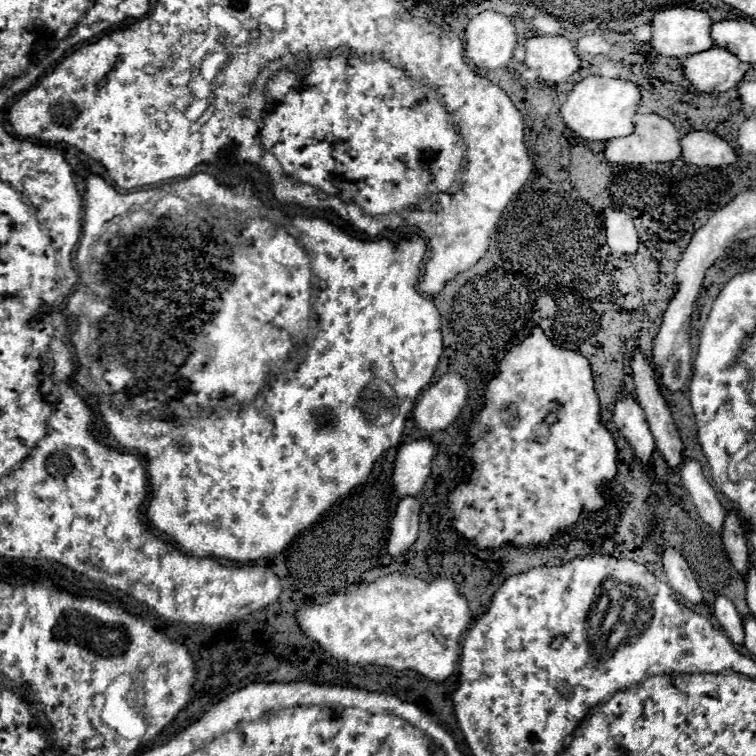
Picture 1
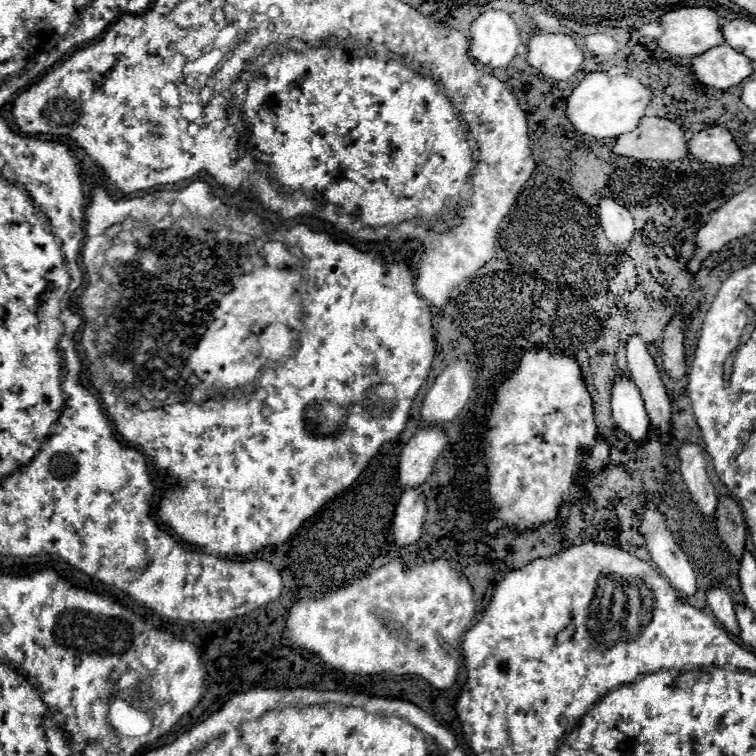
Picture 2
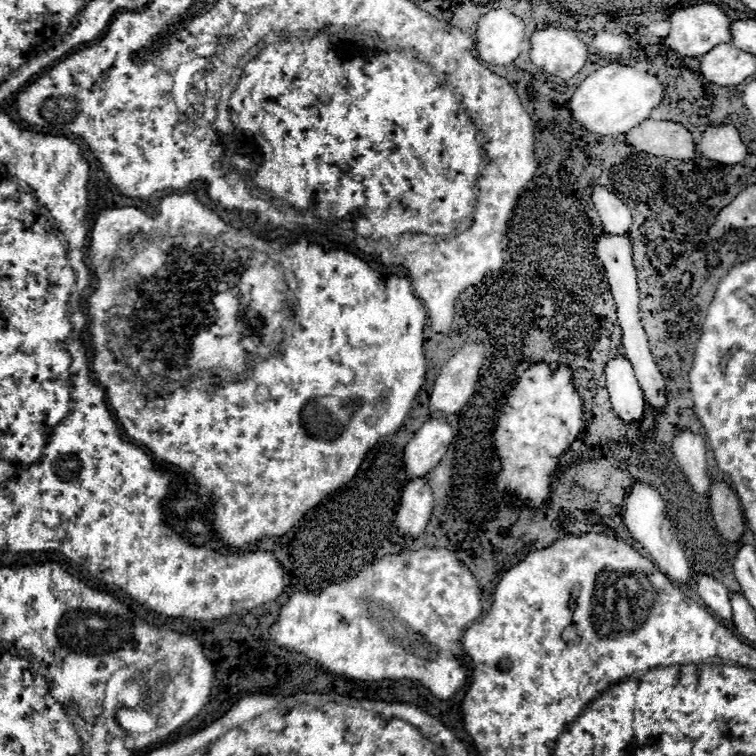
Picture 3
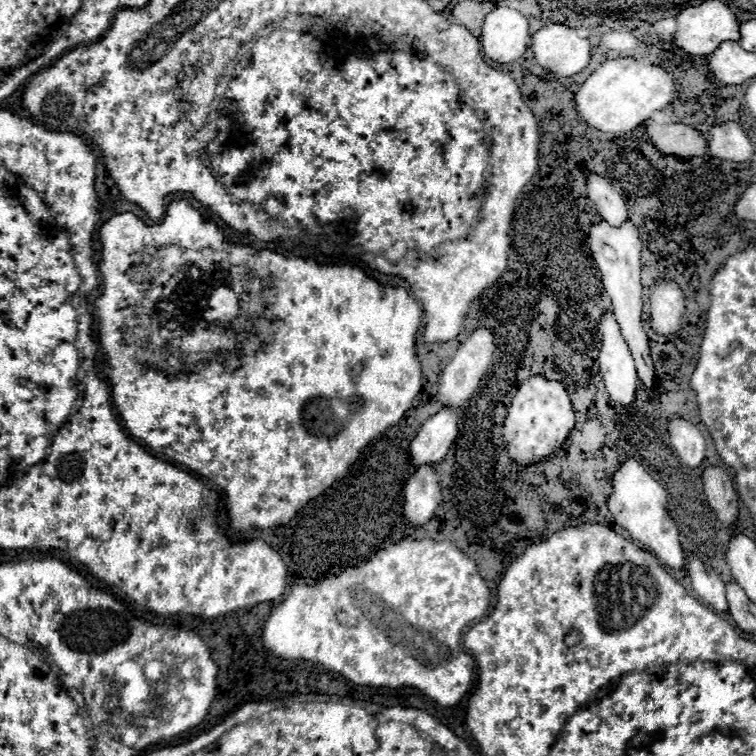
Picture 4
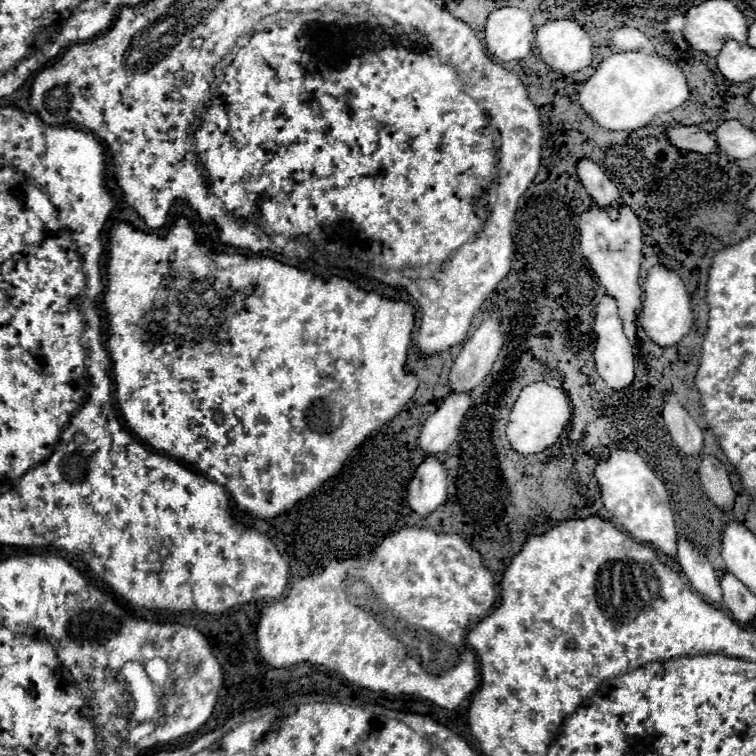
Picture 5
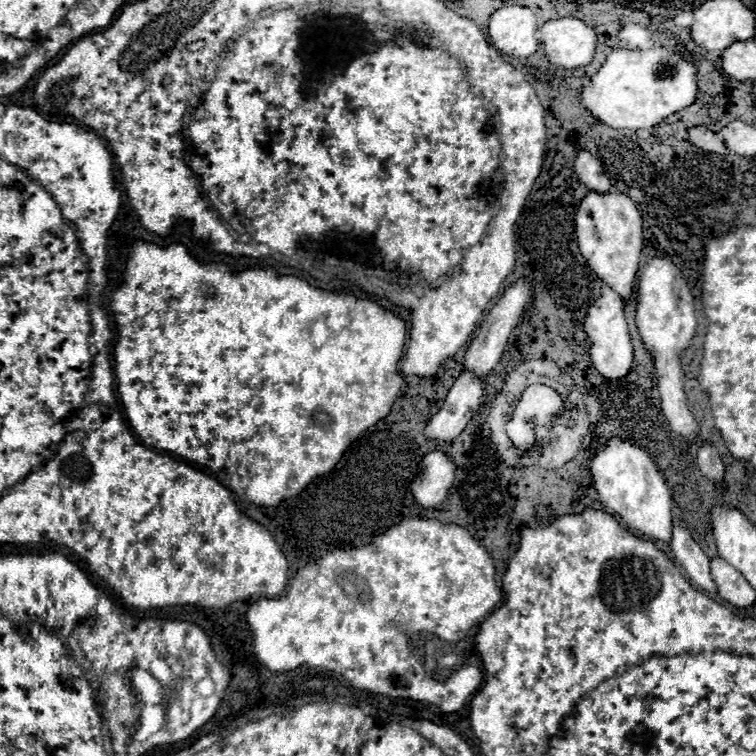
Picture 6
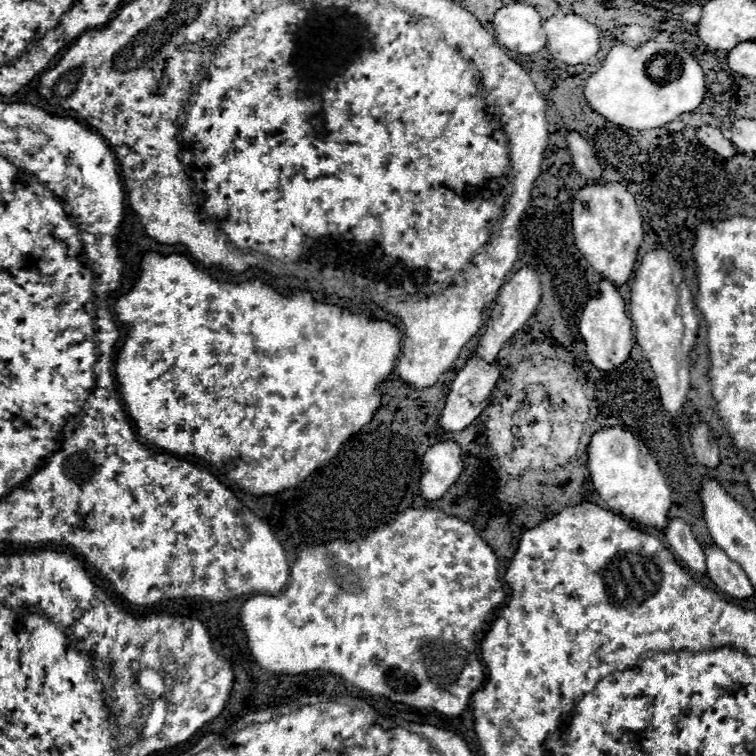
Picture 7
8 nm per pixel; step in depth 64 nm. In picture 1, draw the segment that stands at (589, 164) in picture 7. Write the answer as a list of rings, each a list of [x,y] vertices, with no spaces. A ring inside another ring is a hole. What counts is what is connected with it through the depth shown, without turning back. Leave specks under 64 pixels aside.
[[[606,208],[604,212],[604,230],[606,230],[606,240],[612,252],[622,254],[622,256],[634,256],[638,252],[638,234],[634,228],[634,222],[628,214]]]

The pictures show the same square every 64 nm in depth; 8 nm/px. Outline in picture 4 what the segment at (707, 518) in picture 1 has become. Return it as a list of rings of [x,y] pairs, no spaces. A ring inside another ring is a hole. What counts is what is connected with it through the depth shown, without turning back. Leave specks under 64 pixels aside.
[[[684,418],[670,420],[668,430],[670,430],[670,446],[680,458],[680,462],[690,470],[700,468],[706,452],[706,442],[702,432]]]

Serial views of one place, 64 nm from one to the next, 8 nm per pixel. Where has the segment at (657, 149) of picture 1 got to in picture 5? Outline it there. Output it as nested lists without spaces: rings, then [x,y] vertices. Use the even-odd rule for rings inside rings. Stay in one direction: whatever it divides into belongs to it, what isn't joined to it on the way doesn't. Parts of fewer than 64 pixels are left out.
[[[676,124],[672,128],[666,130],[666,138],[670,144],[674,144],[678,150],[688,150],[688,152],[700,152],[700,154],[708,154],[708,152],[716,152],[716,138],[704,130],[700,130],[698,126],[682,126]]]

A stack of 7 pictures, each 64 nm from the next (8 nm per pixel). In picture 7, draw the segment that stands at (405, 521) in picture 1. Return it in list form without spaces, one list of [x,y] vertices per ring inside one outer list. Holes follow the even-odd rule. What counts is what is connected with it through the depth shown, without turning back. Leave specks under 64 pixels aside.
[[[438,442],[422,458],[422,476],[418,482],[420,496],[426,502],[440,500],[462,472],[460,446],[456,442]]]

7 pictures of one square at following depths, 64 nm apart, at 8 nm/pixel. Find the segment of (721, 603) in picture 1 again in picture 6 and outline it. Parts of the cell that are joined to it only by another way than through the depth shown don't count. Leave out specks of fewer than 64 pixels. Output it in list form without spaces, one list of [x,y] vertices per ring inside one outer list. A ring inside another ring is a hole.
[[[674,526],[672,530],[672,552],[676,556],[676,562],[684,570],[684,574],[690,578],[690,582],[700,588],[702,592],[708,592],[712,596],[718,594],[718,588],[710,574],[710,560],[700,550],[700,546],[692,540],[690,532],[682,526]]]

